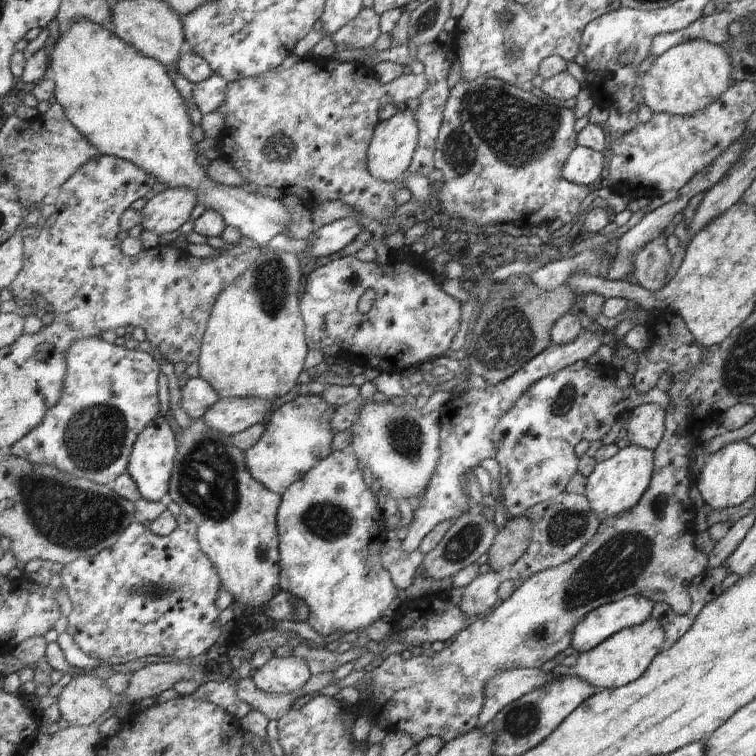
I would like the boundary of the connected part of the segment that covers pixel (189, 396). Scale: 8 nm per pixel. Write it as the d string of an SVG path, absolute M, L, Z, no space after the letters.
M203 377L190 378L181 388L181 408L191 419L201 418L222 396Z

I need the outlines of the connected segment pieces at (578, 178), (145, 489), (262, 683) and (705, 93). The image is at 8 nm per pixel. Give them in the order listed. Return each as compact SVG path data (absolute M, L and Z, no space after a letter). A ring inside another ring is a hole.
M577 145L566 158L561 177L576 185L589 186L599 178L601 168L603 168L601 153Z
M157 417L143 429L138 441L134 444L128 473L137 483L139 492L147 500L153 502L168 500L170 480L174 473L174 466L177 464L178 443L178 430L173 423L165 417Z
M271 657L260 669L255 669L251 680L258 689L266 693L297 693L308 684L311 670L307 662L299 657Z
M704 40L684 42L660 54L649 70L639 76L637 91L643 94L643 103L653 113L690 115L703 110L733 84L730 78L731 63L728 54L719 46Z

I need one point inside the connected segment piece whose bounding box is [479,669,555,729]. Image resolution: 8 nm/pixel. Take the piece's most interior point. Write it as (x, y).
(505, 688)

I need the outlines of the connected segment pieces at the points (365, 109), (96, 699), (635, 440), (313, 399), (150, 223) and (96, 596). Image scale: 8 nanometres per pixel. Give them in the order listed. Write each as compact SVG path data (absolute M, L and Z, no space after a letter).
M304 58L288 69L273 69L261 76L228 82L225 105L216 110L225 120L217 140L217 147L222 151L220 158L239 172L244 178L240 186L251 193L257 193L259 186L274 186L281 192L297 196L301 201L310 198L315 206L327 201L343 201L360 208L369 221L388 220L399 208L395 206L393 194L401 187L398 183L376 179L368 169L367 158L375 129L382 121L379 111L389 103L419 98L429 85L423 73L402 74L393 82L381 84L373 68L365 65L363 60L339 66L319 66L304 63Z
M77 675L58 697L60 713L70 726L92 725L114 704L107 682L95 675Z
M643 403L629 411L626 438L631 445L652 451L664 431L664 410L655 403Z
M299 395L273 412L261 438L244 451L247 468L263 486L284 495L294 482L302 479L332 452L335 434L332 420L337 406L325 402L321 395Z
M168 187L144 206L141 226L157 236L175 232L191 220L197 201L198 196L193 189Z
M135 521L121 535L117 544L102 550L99 554L83 557L64 565L64 569L61 571L61 580L72 602L72 611L67 617L69 624L67 632L73 636L75 642L85 654L101 659L105 665L120 665L153 655L171 657L173 660L187 662L193 656L205 654L215 642L224 638L223 626L219 626L219 622L217 622L221 610L215 604L215 600L219 596L219 590L223 587L222 578L219 576L218 567L214 565L214 562L203 552L200 546L198 541L198 526L194 522L183 523L170 535L160 537L149 526Z

